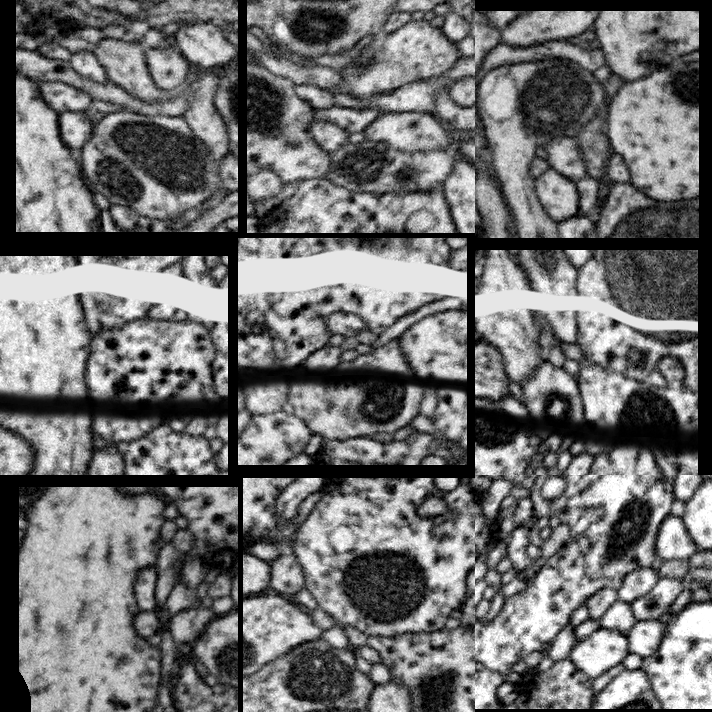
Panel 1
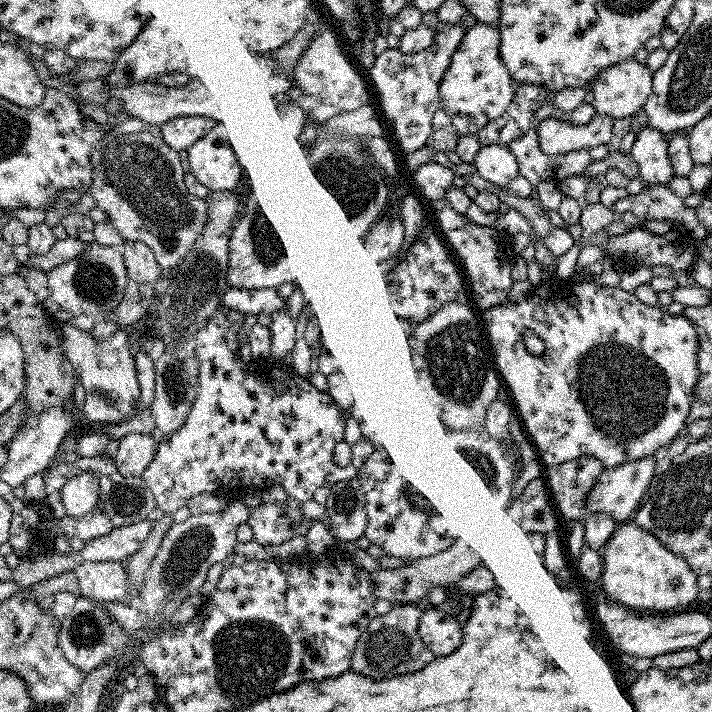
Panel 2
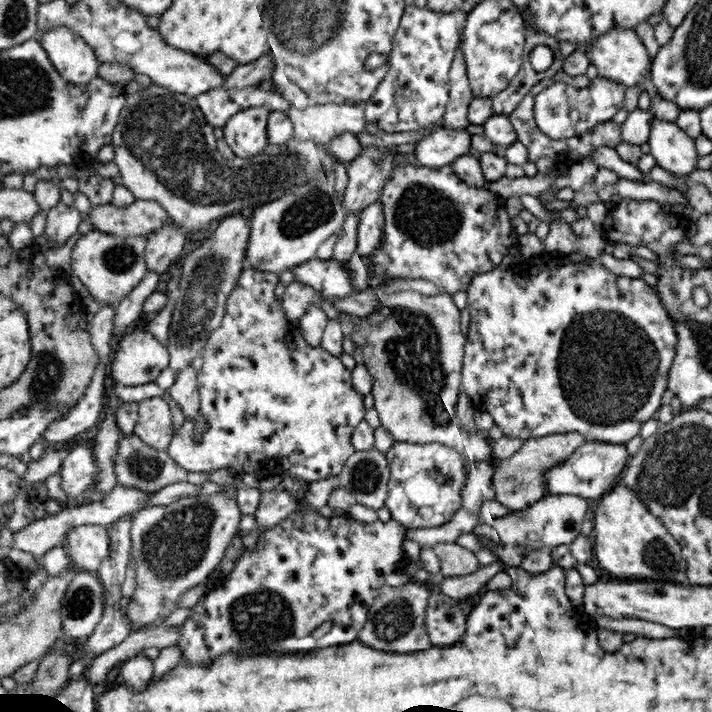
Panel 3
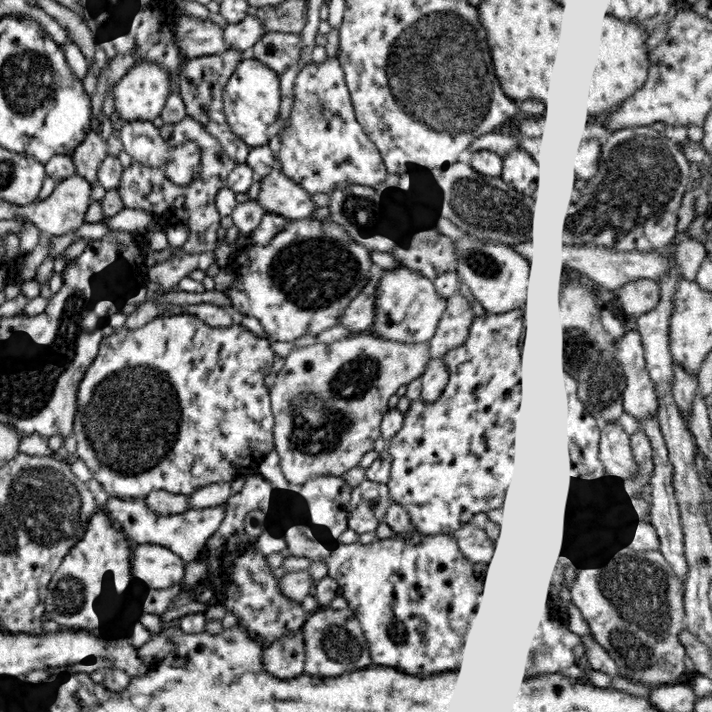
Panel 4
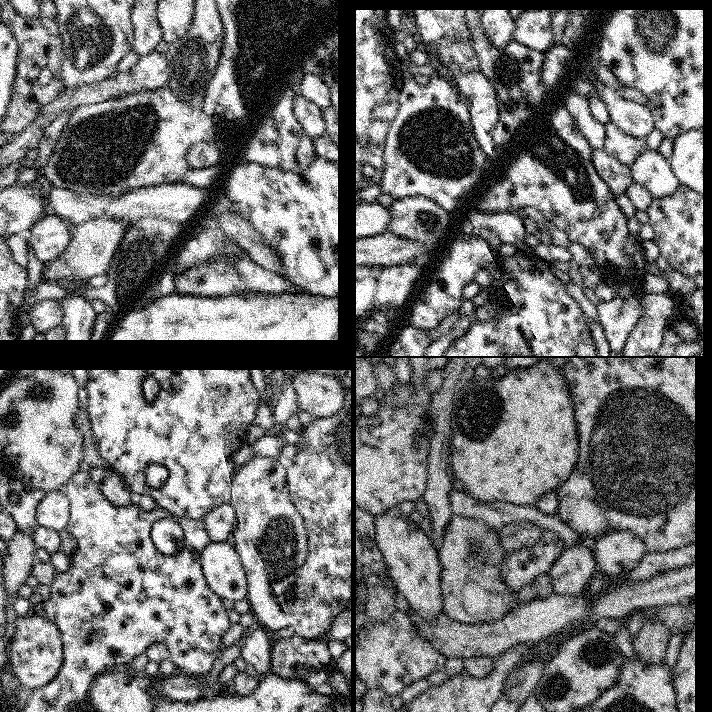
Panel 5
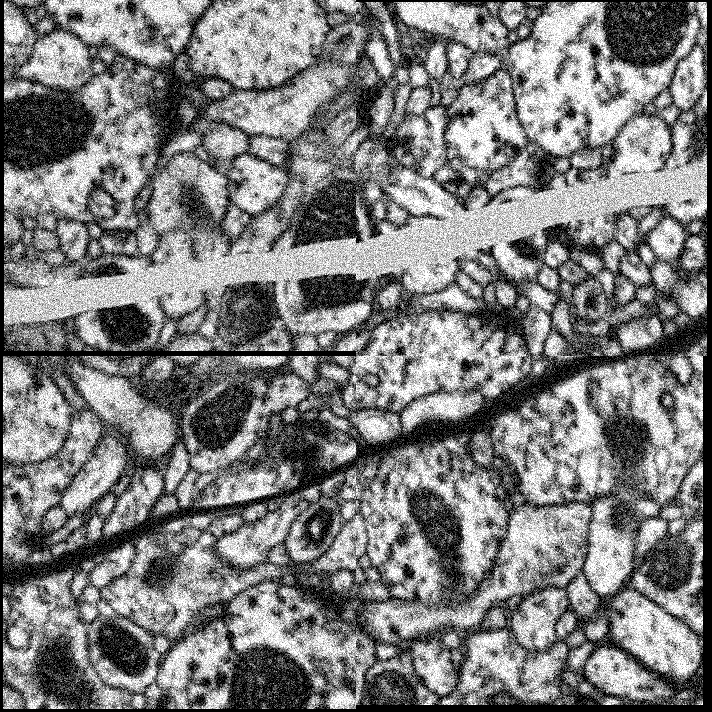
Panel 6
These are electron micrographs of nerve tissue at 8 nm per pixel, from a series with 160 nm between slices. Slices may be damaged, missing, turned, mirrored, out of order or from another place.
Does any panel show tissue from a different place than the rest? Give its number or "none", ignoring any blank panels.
none

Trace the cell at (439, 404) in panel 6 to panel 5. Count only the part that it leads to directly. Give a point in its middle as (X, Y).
(33, 420)

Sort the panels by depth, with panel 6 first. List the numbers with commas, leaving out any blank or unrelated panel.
6, 2, 3, 4, 1, 5

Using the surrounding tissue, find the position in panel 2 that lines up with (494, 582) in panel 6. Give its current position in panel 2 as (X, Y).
(527, 520)

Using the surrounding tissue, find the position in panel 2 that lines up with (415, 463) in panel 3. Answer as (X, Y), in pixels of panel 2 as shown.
(399, 484)

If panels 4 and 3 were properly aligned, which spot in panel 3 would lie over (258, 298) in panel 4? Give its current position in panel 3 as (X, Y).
(482, 245)

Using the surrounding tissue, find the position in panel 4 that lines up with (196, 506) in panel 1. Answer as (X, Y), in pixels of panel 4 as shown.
(233, 613)

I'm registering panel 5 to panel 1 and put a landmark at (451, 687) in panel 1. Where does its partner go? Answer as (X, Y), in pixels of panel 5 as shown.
(668, 334)

